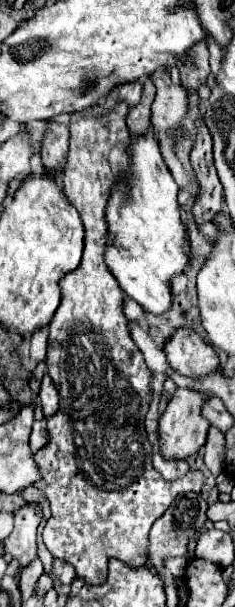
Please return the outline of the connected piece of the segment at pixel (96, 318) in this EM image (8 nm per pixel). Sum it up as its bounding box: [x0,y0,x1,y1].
[34,105,204,585]

